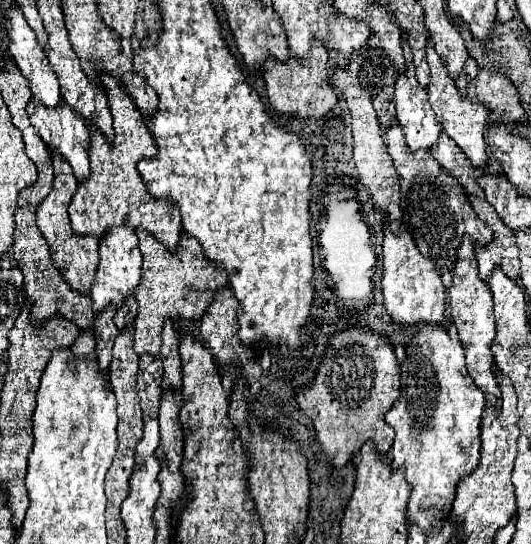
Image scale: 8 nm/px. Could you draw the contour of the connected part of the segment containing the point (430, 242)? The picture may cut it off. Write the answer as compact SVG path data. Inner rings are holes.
M392 119L390 127L386 129L386 145L388 153L394 159L394 167L400 175L400 187L402 187L402 223L412 233L418 249L430 257L440 275L448 275L454 269L456 263L456 251L460 247L462 235L470 235L474 243L488 243L492 239L492 229L476 217L476 211L472 209L468 197L464 195L462 185L452 177L444 167L432 157L430 151L410 151L404 133L398 127L398 121Z

